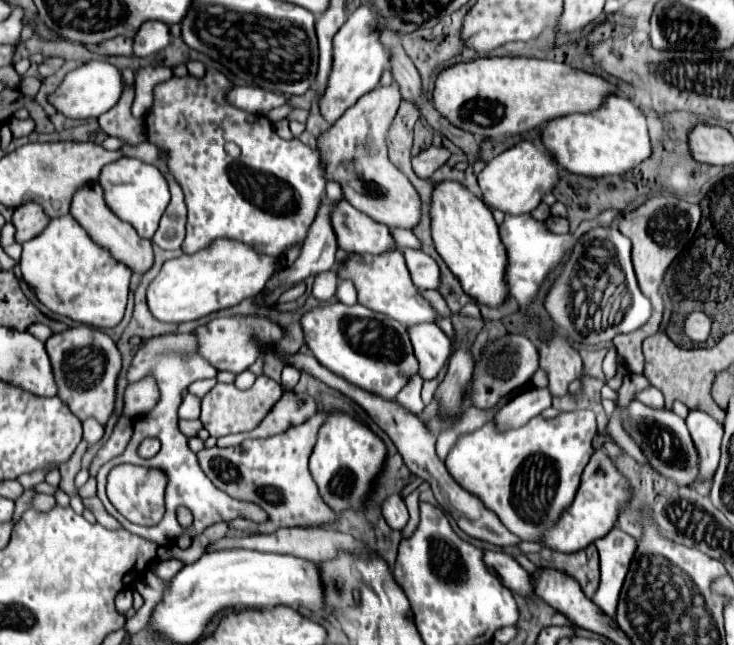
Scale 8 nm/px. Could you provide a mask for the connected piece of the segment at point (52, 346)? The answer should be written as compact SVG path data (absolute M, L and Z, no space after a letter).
M76 326L60 334L52 334L46 340L46 352L52 362L54 380L58 386L58 398L82 422L94 418L102 426L106 426L108 418L114 412L116 380L122 370L122 354L116 348L114 340L98 328Z

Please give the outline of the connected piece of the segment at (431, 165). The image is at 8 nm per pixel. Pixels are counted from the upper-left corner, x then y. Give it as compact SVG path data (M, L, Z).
M430 146L428 150L424 150L424 152L420 152L418 156L412 158L412 168L414 168L418 178L428 180L442 164L448 162L448 158L450 158L450 152L446 148Z

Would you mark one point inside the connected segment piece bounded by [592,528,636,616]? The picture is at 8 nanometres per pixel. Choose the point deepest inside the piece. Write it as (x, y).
(616, 549)

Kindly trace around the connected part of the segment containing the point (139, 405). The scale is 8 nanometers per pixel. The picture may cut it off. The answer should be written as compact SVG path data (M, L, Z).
M148 376L146 380L128 386L124 396L124 414L130 418L140 416L148 412L148 408L152 408L156 402L158 402L158 386Z

